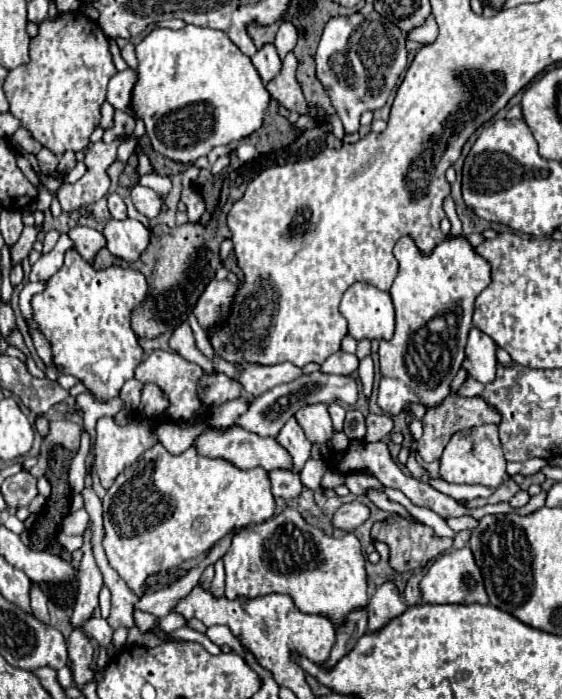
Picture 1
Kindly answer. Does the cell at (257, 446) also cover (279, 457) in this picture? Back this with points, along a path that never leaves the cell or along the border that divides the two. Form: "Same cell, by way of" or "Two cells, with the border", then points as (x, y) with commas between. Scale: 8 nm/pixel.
Same cell, by way of (274, 462)

